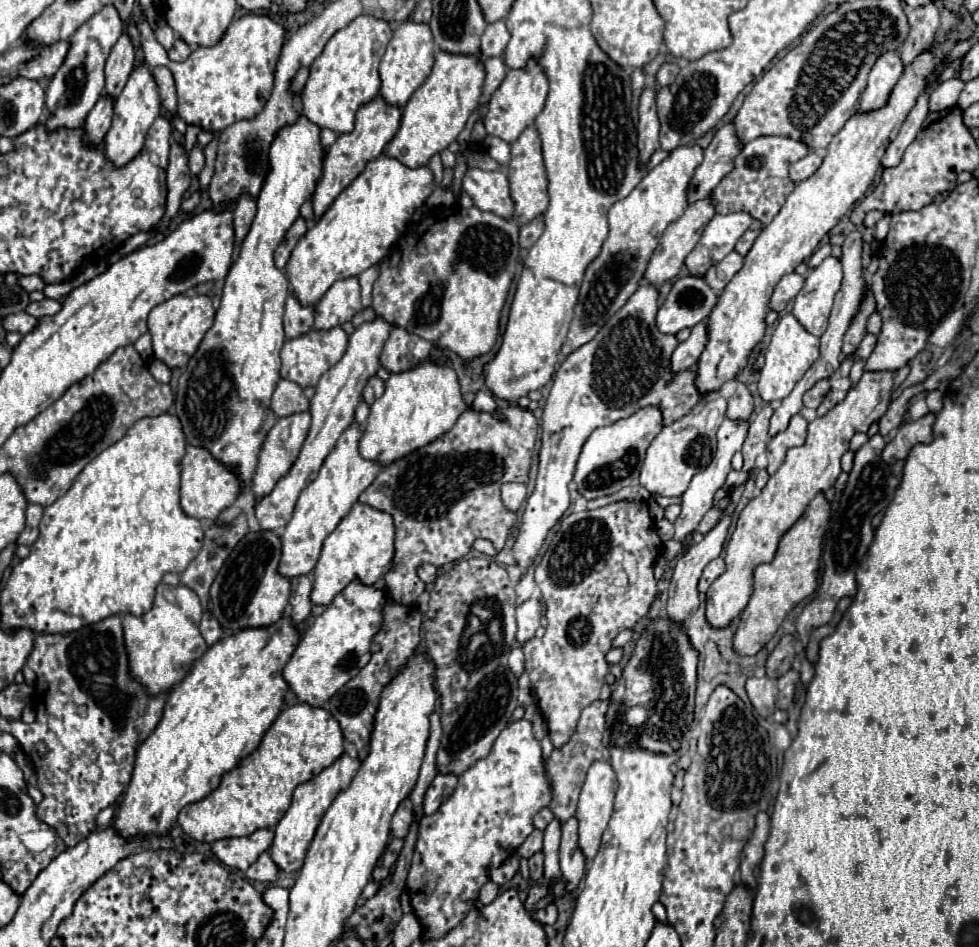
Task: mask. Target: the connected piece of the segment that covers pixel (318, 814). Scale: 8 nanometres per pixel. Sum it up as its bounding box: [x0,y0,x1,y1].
[269,754,361,872]

